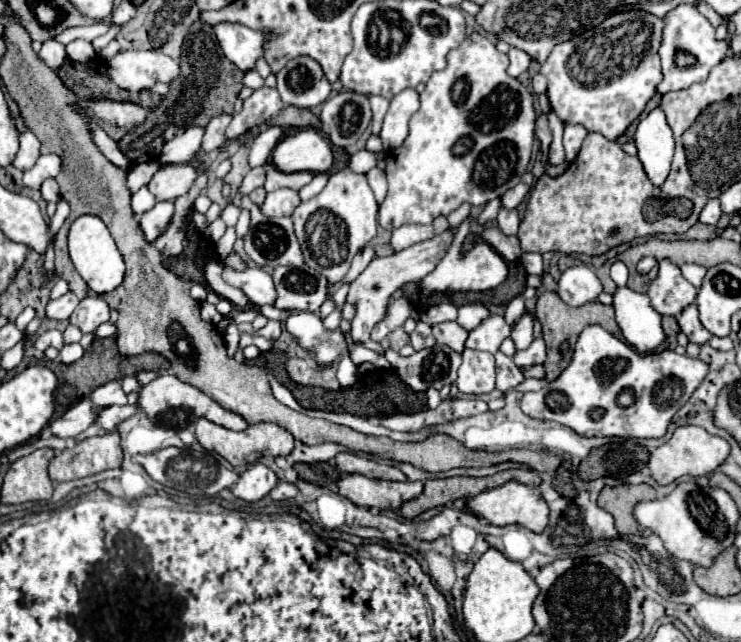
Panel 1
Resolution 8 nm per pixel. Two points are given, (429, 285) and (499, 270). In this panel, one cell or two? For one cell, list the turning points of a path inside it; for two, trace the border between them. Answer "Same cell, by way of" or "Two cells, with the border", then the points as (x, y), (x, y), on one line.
Same cell, by way of (464, 274)

